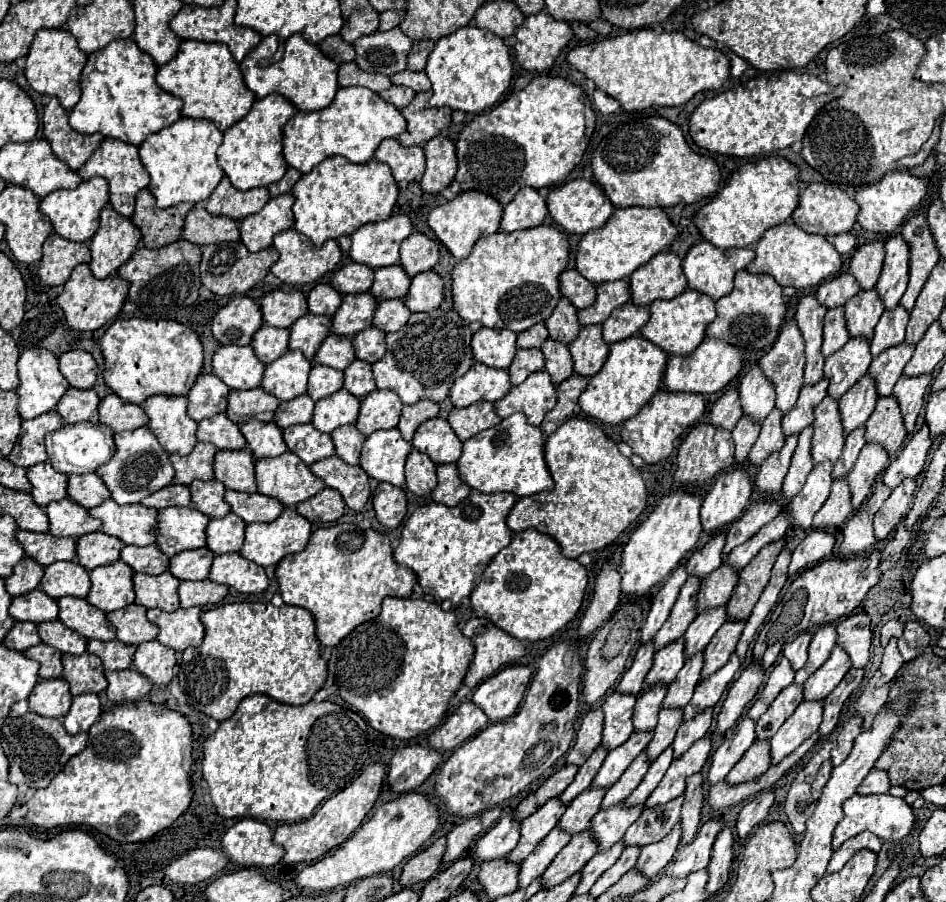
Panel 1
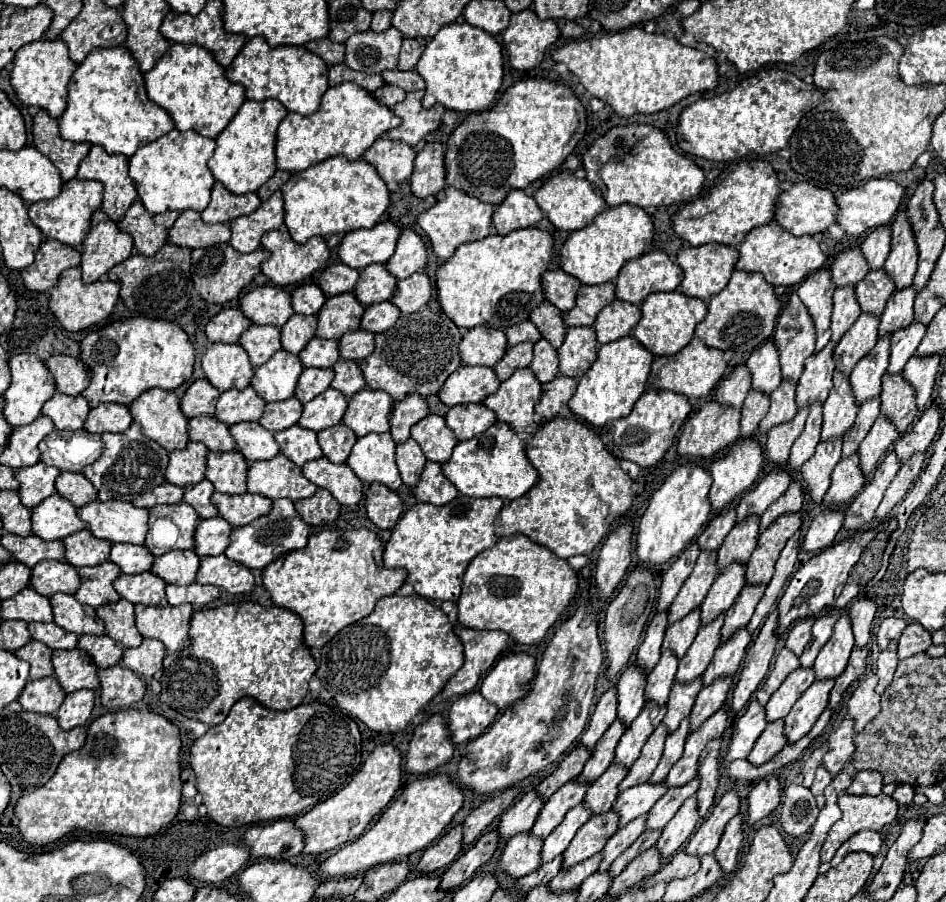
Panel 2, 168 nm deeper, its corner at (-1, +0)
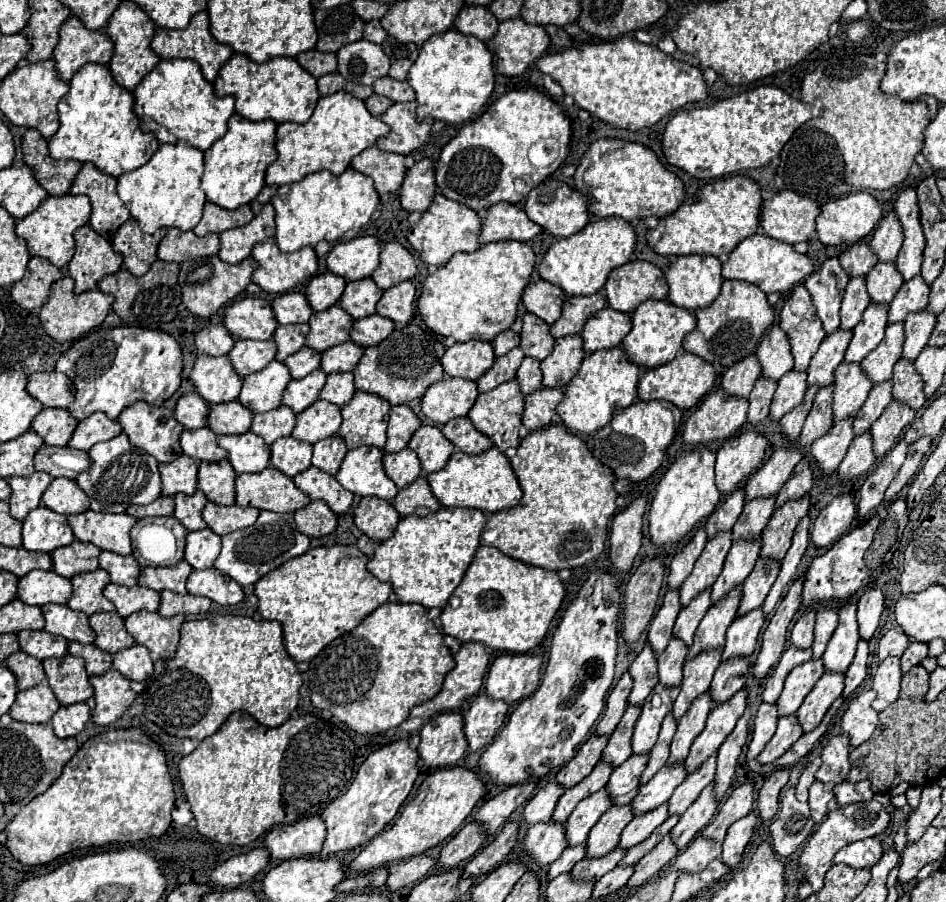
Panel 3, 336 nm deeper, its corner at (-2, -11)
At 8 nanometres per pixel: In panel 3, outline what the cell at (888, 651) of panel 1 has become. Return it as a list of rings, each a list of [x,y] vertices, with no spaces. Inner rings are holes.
[[[890,658],[890,660],[880,662],[878,672],[874,676],[874,684],[872,684],[872,690],[876,692],[876,700],[872,702],[872,708],[876,712],[884,710],[886,706],[890,706],[898,698],[900,678],[902,678],[902,672],[900,672],[898,658]]]

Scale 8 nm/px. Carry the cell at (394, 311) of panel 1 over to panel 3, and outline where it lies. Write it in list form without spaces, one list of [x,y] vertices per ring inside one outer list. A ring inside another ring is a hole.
[[[374,314],[368,318],[354,320],[352,330],[350,330],[350,340],[362,348],[368,348],[368,346],[376,346],[378,342],[382,342],[392,330],[394,330],[392,320],[386,320]]]

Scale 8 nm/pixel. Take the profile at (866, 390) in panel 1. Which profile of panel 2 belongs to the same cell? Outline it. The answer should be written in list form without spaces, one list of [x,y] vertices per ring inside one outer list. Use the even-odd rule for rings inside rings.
[[[889,337],[879,339],[877,345],[861,359],[853,373],[849,375],[851,391],[857,405],[879,397],[881,393],[881,377],[885,375],[889,365]]]

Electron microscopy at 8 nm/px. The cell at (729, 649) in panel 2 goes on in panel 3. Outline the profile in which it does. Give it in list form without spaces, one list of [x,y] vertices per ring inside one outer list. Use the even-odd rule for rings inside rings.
[[[762,608],[746,612],[746,616],[738,616],[728,632],[726,632],[726,646],[722,652],[722,660],[732,658],[732,656],[750,656],[756,648],[758,634],[764,626],[766,616],[762,614]]]

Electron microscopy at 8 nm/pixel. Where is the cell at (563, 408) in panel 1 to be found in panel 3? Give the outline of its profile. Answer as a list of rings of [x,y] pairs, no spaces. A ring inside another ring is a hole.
[[[540,388],[524,398],[524,412],[522,412],[522,424],[528,430],[538,430],[550,424],[556,406],[562,400],[562,390],[554,388]]]

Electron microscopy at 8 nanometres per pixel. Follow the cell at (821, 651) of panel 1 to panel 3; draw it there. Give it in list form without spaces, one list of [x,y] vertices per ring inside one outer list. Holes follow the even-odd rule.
[[[820,608],[816,614],[816,630],[814,630],[814,660],[822,656],[822,652],[826,650],[826,644],[834,632],[834,628],[838,626],[838,610],[836,608]]]

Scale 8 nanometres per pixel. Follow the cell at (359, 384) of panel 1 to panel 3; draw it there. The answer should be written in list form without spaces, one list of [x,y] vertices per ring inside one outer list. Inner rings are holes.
[[[338,372],[338,374],[330,374],[320,398],[326,402],[332,402],[336,406],[344,406],[350,402],[350,396],[354,396],[356,388],[354,388],[354,376],[352,372]]]

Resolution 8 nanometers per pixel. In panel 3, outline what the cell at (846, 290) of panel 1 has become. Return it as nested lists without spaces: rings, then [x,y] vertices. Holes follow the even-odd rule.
[[[866,240],[852,244],[846,252],[840,254],[840,264],[850,272],[850,276],[866,276],[866,272],[870,272],[876,262],[878,258],[874,252],[870,252]]]

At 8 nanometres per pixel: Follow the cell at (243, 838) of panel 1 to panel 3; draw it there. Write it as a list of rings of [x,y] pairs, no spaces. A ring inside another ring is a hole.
[[[320,816],[304,818],[294,824],[274,826],[264,840],[274,860],[316,856],[326,840],[326,824]]]

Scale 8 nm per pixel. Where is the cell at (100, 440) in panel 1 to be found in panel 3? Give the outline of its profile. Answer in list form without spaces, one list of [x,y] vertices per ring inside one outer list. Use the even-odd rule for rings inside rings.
[[[42,446],[34,456],[34,468],[42,472],[56,472],[56,474],[68,474],[78,476],[90,466],[90,458],[82,450],[74,450],[68,446]]]

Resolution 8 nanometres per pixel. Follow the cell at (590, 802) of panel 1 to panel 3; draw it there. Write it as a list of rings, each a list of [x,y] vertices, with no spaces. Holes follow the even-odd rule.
[[[632,754],[624,764],[620,764],[608,782],[608,792],[614,804],[630,804],[640,788],[640,776],[648,764],[648,754]]]

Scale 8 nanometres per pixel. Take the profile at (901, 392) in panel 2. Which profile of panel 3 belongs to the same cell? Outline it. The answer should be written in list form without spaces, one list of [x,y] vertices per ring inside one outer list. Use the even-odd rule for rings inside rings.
[[[900,358],[896,362],[892,380],[894,380],[894,390],[892,390],[894,400],[910,404],[914,410],[920,410],[924,406],[924,402],[926,402],[924,382],[910,360]]]

